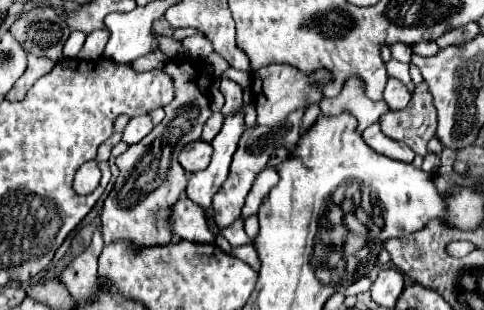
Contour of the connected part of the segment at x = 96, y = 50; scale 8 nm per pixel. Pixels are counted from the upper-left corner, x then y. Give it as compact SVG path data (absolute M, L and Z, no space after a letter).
M96 30L87 35L82 50L78 54L79 60L98 60L103 55L105 45L109 39L108 30Z

